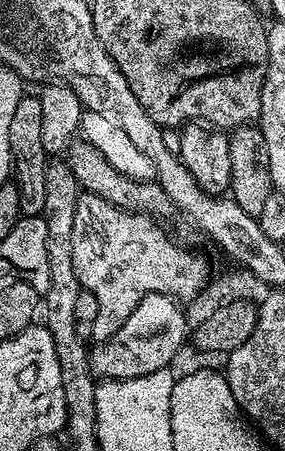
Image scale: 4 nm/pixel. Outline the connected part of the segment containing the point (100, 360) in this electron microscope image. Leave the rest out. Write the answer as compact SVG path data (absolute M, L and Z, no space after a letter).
M169 295L142 296L121 329L117 329L113 337L96 342L95 347L90 348L92 372L100 380L132 379L170 368L175 354L189 339L189 323L187 327L187 319L178 306L182 307Z

